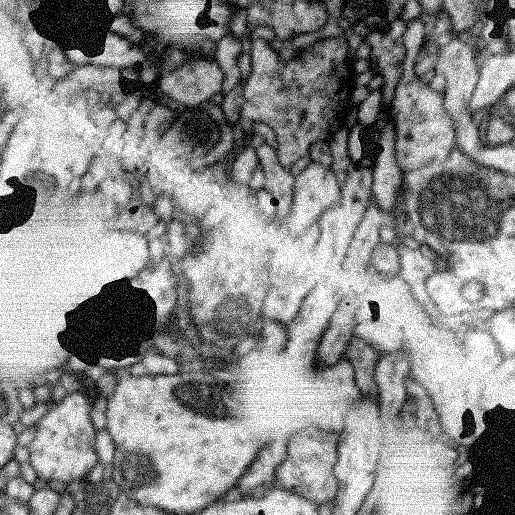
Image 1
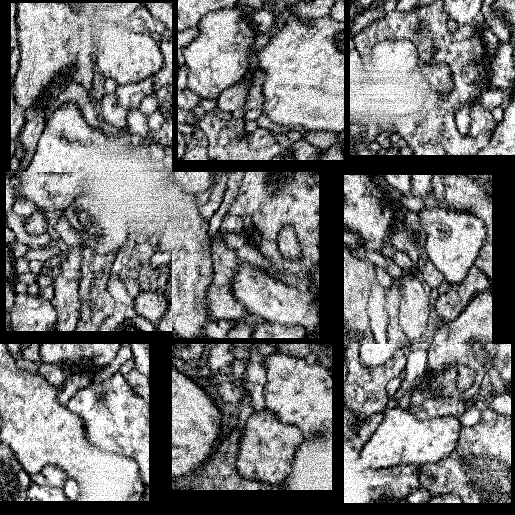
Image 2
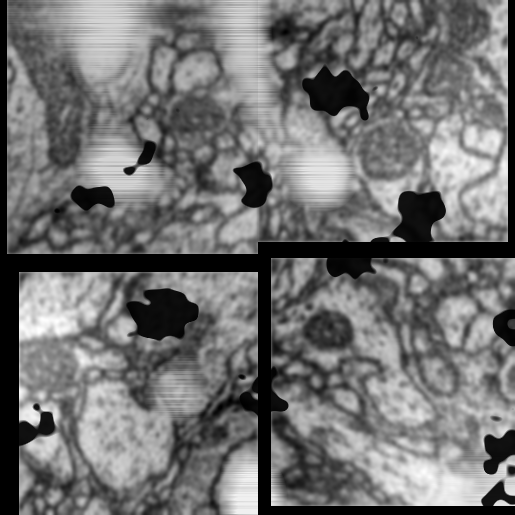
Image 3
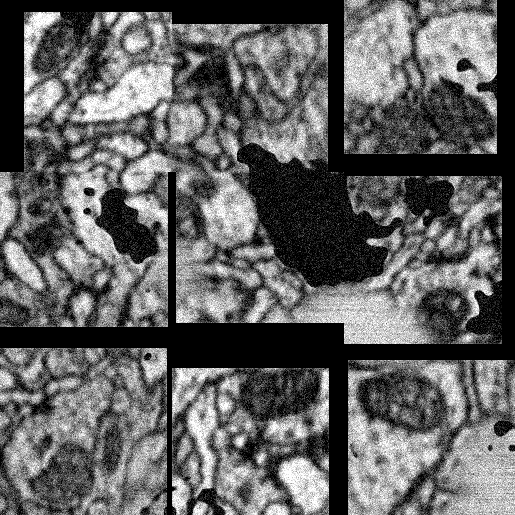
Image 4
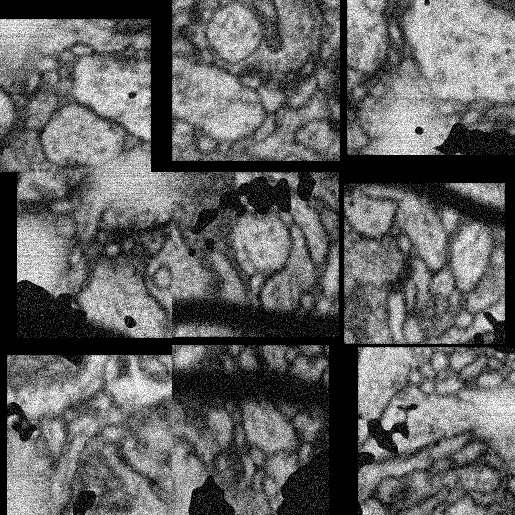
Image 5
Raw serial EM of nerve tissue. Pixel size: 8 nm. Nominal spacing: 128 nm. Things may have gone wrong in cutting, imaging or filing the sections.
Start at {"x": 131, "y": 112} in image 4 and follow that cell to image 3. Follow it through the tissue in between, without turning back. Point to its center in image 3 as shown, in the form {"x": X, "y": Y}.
{"x": 47, "y": 304}

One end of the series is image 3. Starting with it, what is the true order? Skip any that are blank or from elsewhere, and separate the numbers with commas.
3, 5, 2, 1, 4

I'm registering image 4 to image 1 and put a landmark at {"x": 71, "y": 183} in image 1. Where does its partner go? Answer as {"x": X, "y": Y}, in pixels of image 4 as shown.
{"x": 99, "y": 26}

